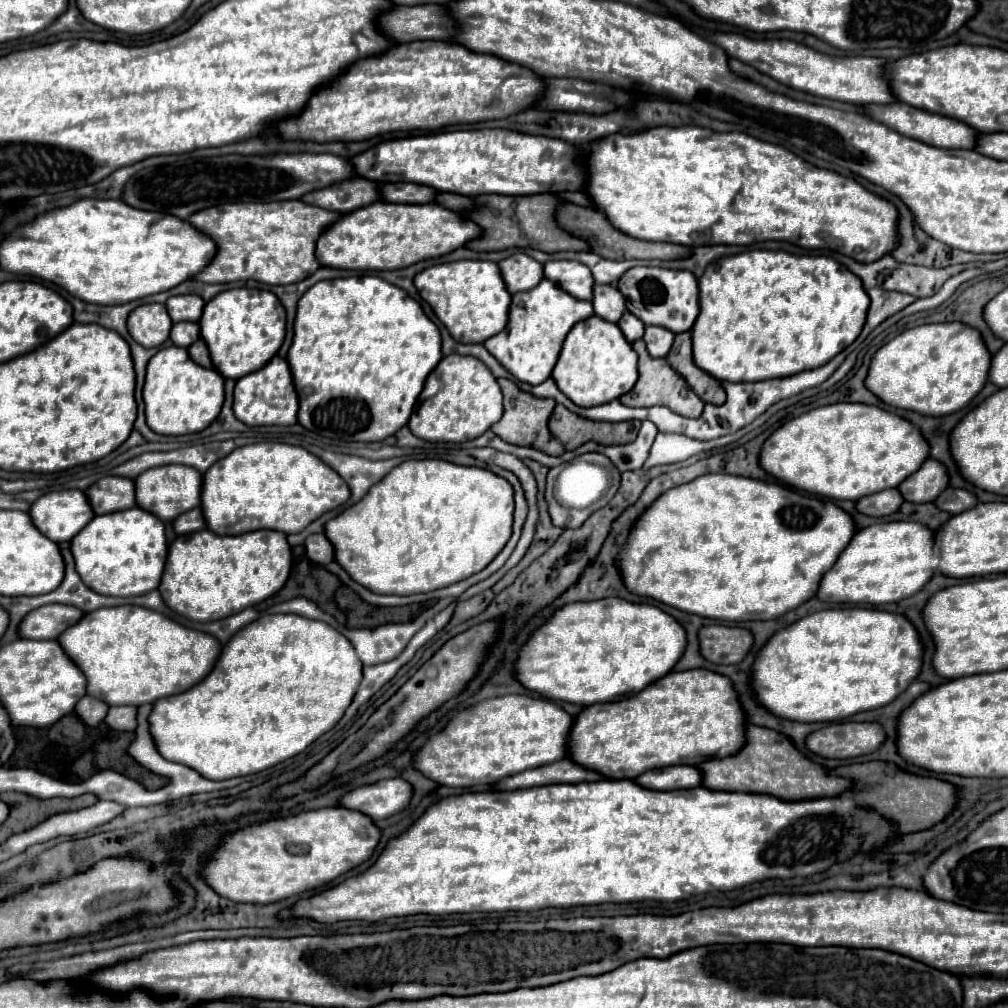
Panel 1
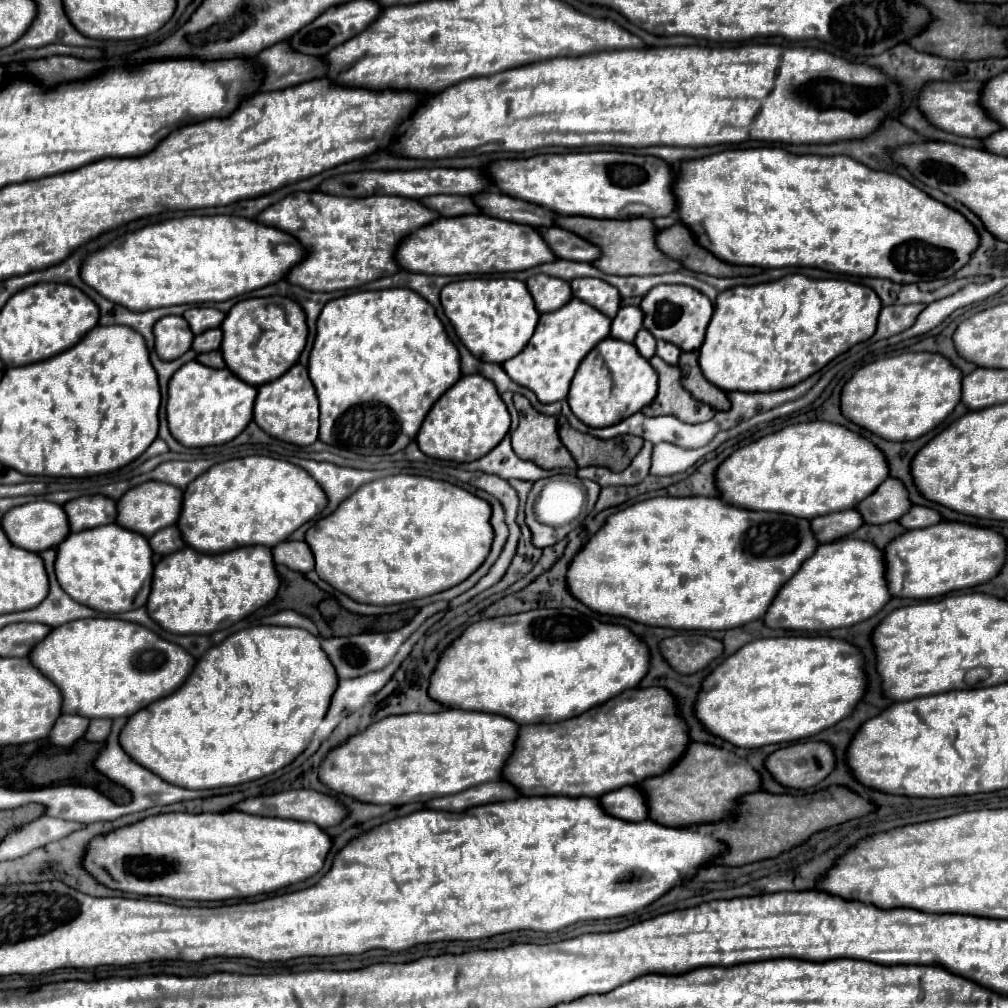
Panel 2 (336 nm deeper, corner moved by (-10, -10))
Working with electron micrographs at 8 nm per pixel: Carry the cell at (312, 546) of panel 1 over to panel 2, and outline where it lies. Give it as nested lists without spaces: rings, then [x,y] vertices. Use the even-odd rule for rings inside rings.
[[[283,542],[273,548],[273,558],[277,564],[285,564],[297,572],[311,572],[315,568],[315,556],[307,542]]]

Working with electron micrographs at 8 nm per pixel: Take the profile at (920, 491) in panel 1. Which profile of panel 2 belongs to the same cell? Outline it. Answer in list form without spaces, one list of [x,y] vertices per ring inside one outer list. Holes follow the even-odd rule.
[[[887,478],[867,500],[859,502],[859,512],[867,524],[885,524],[899,520],[909,512],[911,500],[905,484],[899,478]]]

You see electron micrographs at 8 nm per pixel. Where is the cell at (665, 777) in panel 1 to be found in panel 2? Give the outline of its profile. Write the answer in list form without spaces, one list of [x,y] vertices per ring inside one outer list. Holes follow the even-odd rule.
[[[619,788],[615,792],[607,792],[601,798],[601,806],[615,818],[639,822],[647,818],[647,796],[643,796],[641,788]]]

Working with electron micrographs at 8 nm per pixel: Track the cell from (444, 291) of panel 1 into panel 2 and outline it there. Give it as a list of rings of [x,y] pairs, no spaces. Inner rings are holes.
[[[469,278],[449,282],[441,290],[441,304],[461,342],[481,362],[503,364],[517,356],[529,342],[539,320],[539,312],[525,282],[515,278]]]

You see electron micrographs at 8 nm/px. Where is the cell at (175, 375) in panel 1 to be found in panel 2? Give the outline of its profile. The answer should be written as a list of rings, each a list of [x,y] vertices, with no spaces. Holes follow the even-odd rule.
[[[187,362],[169,380],[167,422],[173,438],[183,446],[203,448],[233,440],[251,420],[251,404],[257,388],[239,380],[231,370],[209,368],[199,362]]]

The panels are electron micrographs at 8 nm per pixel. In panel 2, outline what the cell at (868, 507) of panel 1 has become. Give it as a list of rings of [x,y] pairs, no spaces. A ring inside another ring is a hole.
[[[857,510],[847,512],[833,512],[831,516],[817,516],[811,520],[813,532],[819,542],[833,542],[841,536],[853,534],[857,528],[863,526],[863,516]]]

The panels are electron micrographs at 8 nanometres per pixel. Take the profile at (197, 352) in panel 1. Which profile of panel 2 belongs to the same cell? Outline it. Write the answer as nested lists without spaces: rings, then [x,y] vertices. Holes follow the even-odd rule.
[[[219,350],[215,352],[209,352],[209,354],[197,354],[197,362],[203,362],[205,366],[211,366],[211,368],[223,368],[223,356]]]

